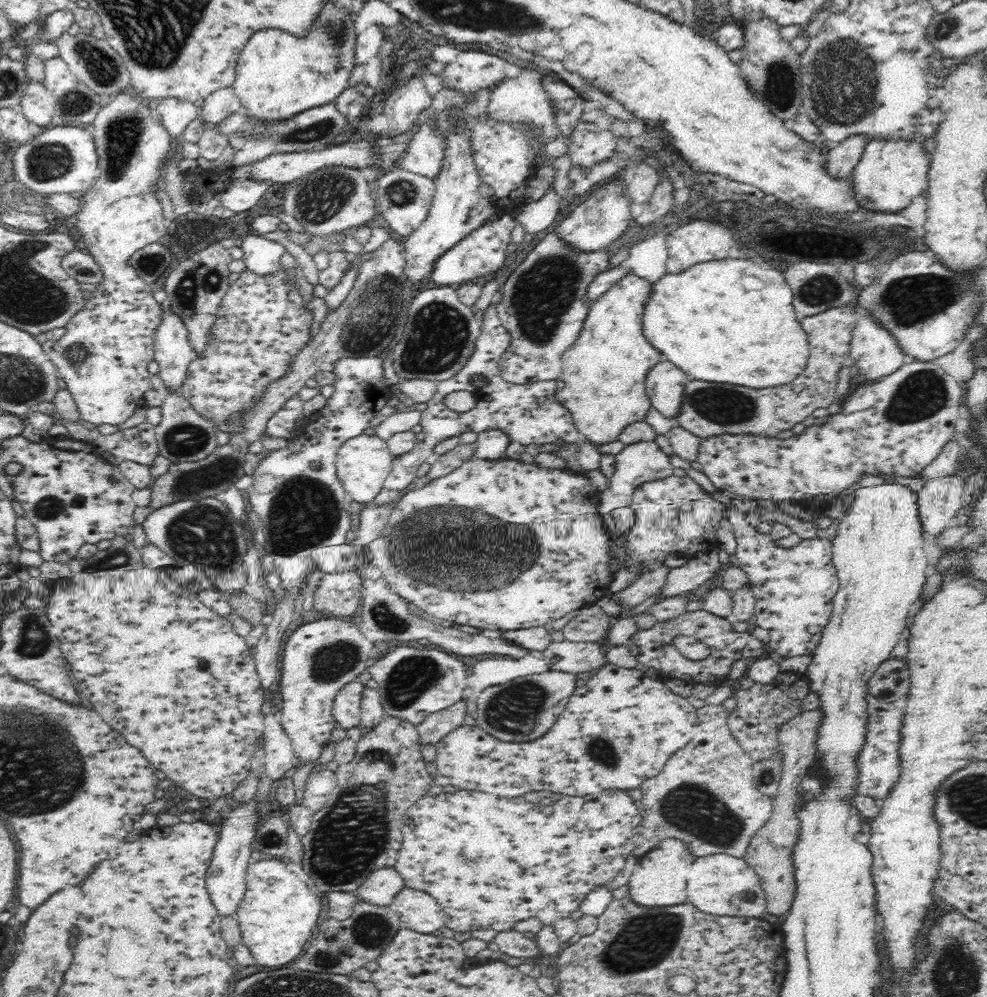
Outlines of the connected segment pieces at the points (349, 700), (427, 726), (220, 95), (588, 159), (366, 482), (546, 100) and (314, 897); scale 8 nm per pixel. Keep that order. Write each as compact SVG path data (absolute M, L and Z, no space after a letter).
M354 680L340 689L332 706L332 716L345 730L359 726L361 719L362 690L365 685Z
M460 699L456 704L448 708L428 714L428 716L417 725L420 745L438 745L438 742L440 742L446 734L450 734L452 730L456 730L458 726L464 724L466 715L466 701L464 699Z
M230 86L216 90L200 103L200 117L211 127L236 112L242 112L241 102Z
M580 122L568 136L567 153L574 168L588 169L602 160L608 160L616 152L616 137L610 129L602 129L595 123Z
M365 432L342 444L337 452L336 472L344 490L352 496L352 500L367 503L382 490L387 476L392 472L393 454L389 451L387 441L378 435Z
M523 70L517 78L507 78L500 81L491 89L491 97L486 108L487 114L498 121L518 125L526 123L535 126L547 141L556 139L560 136L561 130L554 117L555 105L550 101L550 95L542 85L544 79L541 74L534 70Z
M269 857L250 863L246 878L248 890L236 912L242 940L250 948L258 966L280 968L296 960L304 944L310 940L320 914L320 897L299 880L298 876L286 869L286 863Z

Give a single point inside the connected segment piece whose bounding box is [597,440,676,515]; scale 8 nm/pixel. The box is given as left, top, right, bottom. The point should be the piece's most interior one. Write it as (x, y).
(641, 462)

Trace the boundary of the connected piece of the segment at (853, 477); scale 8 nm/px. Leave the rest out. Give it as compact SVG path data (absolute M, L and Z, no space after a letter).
M907 360L898 370L895 370L892 374L885 376L875 382L858 383L853 386L849 392L841 399L841 410L837 414L828 414L826 422L817 426L812 425L806 427L804 431L799 435L794 435L788 439L778 439L776 437L763 437L749 434L725 434L714 435L706 437L701 440L698 447L697 461L702 464L702 470L706 476L716 486L716 490L722 492L724 496L728 496L730 499L738 499L750 504L758 500L774 500L774 502L782 502L782 500L788 500L788 502L798 502L798 500L814 500L814 498L820 498L820 496L826 496L826 500L838 499L840 492L846 490L846 488L852 488L864 474L870 474L870 476L882 476L882 478L898 478L898 476L905 476L906 478L914 478L920 476L922 470L926 468L926 465L932 464L932 461L940 454L942 447L948 442L954 440L954 426L952 422L956 420L960 407L962 406L962 388L958 386L958 382L954 380L954 377L950 376L941 366L930 362Z

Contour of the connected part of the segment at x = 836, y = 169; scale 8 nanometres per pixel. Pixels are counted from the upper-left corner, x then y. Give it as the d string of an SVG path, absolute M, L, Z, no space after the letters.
M852 134L839 142L838 146L824 154L826 172L832 178L851 178L854 167L860 162L867 138L864 134Z

